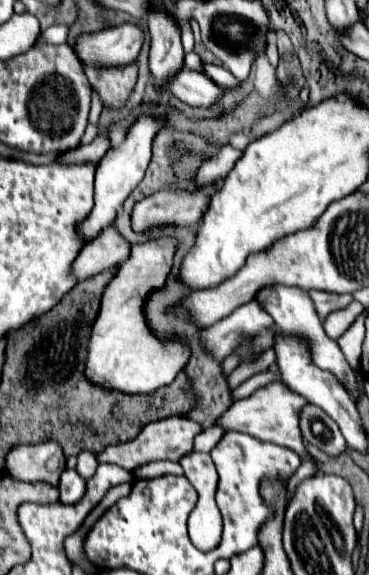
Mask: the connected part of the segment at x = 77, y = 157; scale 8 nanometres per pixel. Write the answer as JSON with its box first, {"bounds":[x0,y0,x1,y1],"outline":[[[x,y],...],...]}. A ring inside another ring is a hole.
{"bounds":[56,137,110,165],"outline":[[[96,137],[90,145],[80,145],[76,149],[64,151],[58,155],[56,163],[60,165],[74,165],[74,163],[98,163],[104,153],[110,149],[110,139],[104,137]]]}

